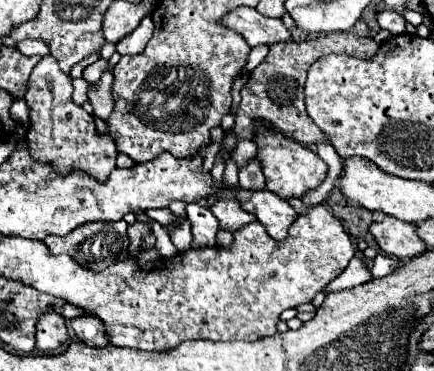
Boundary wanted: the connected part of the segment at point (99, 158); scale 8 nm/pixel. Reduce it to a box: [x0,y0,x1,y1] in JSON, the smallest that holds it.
[24,55,116,181]

